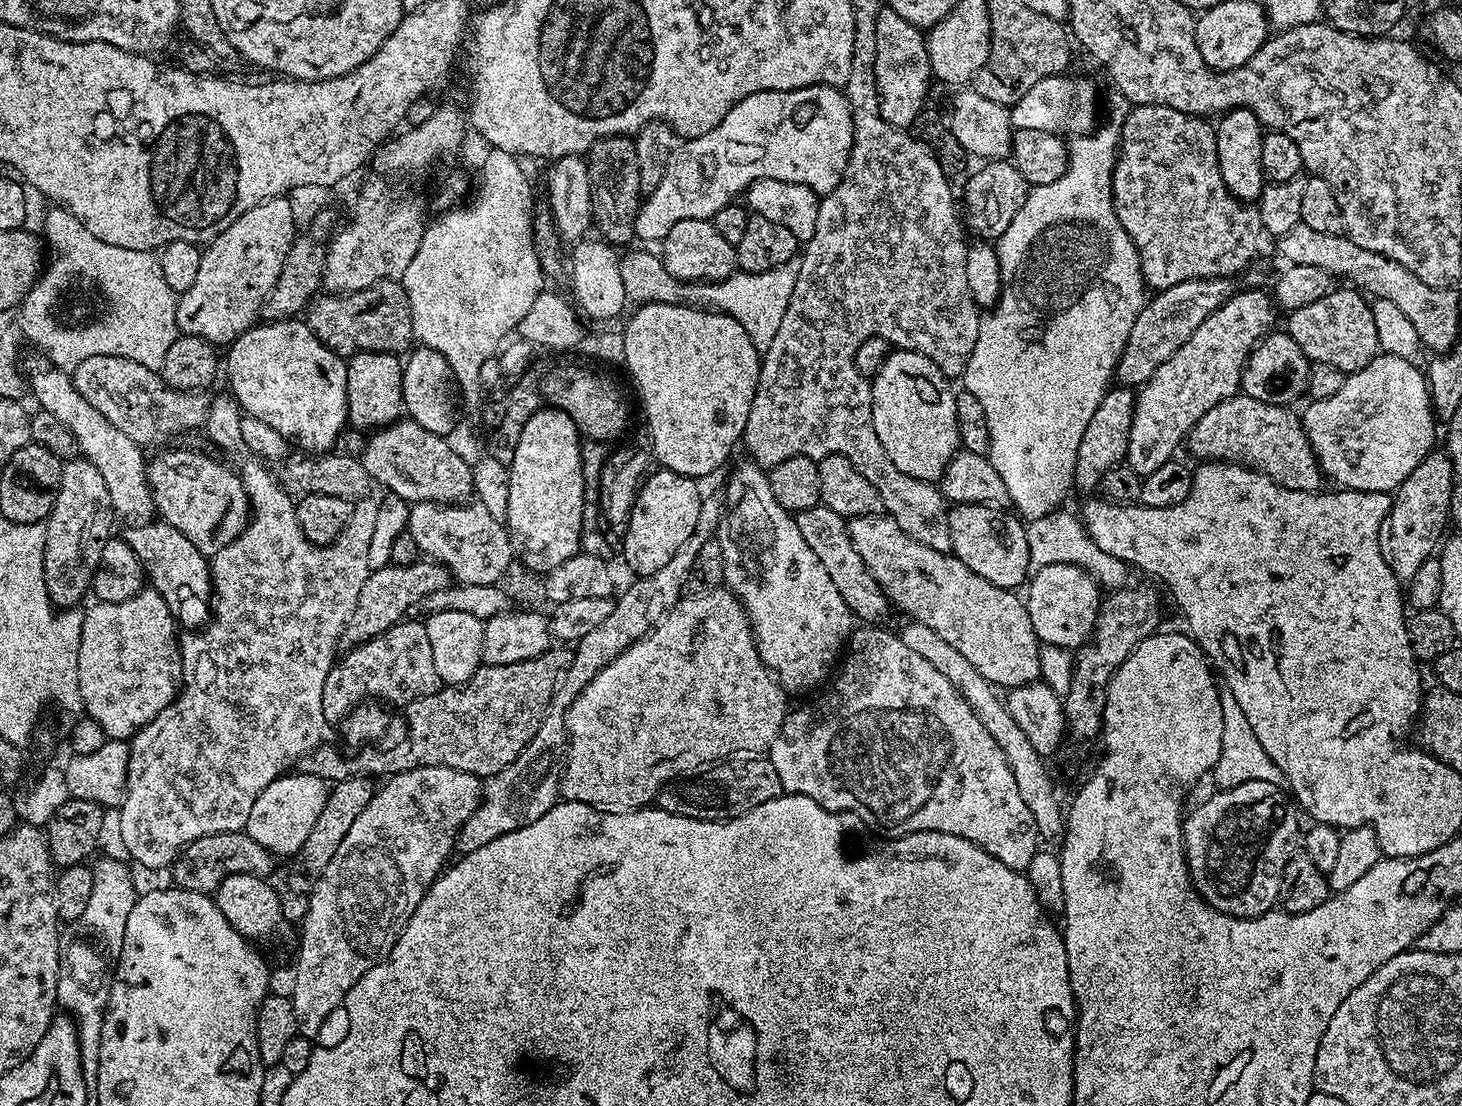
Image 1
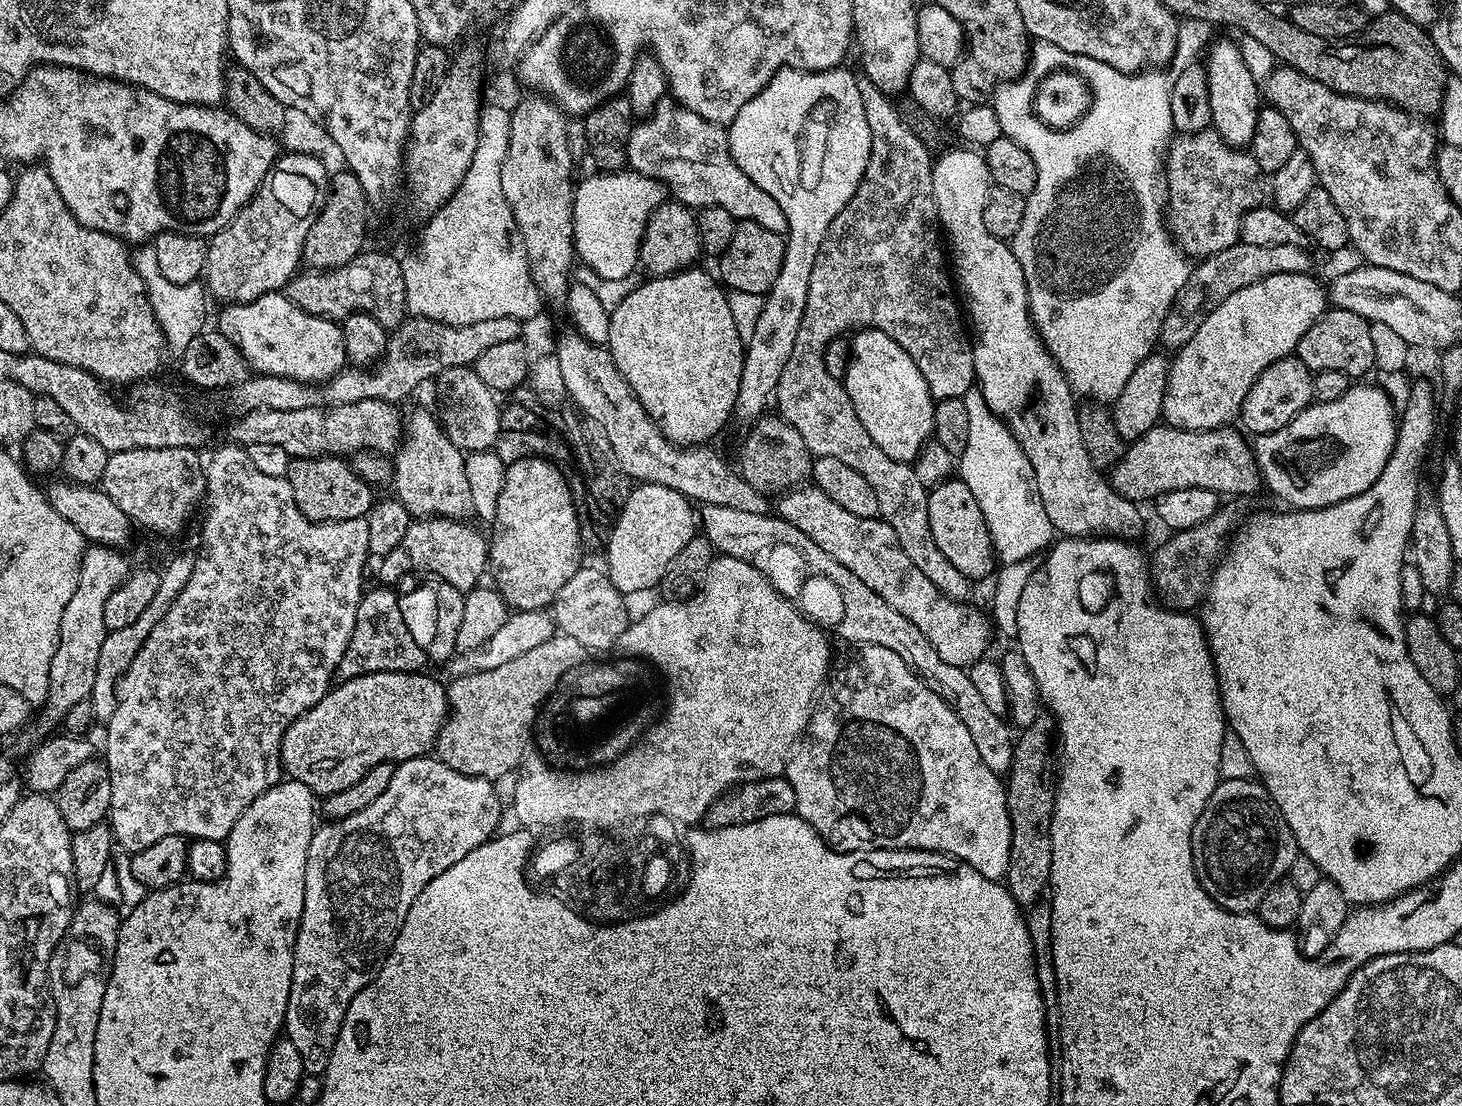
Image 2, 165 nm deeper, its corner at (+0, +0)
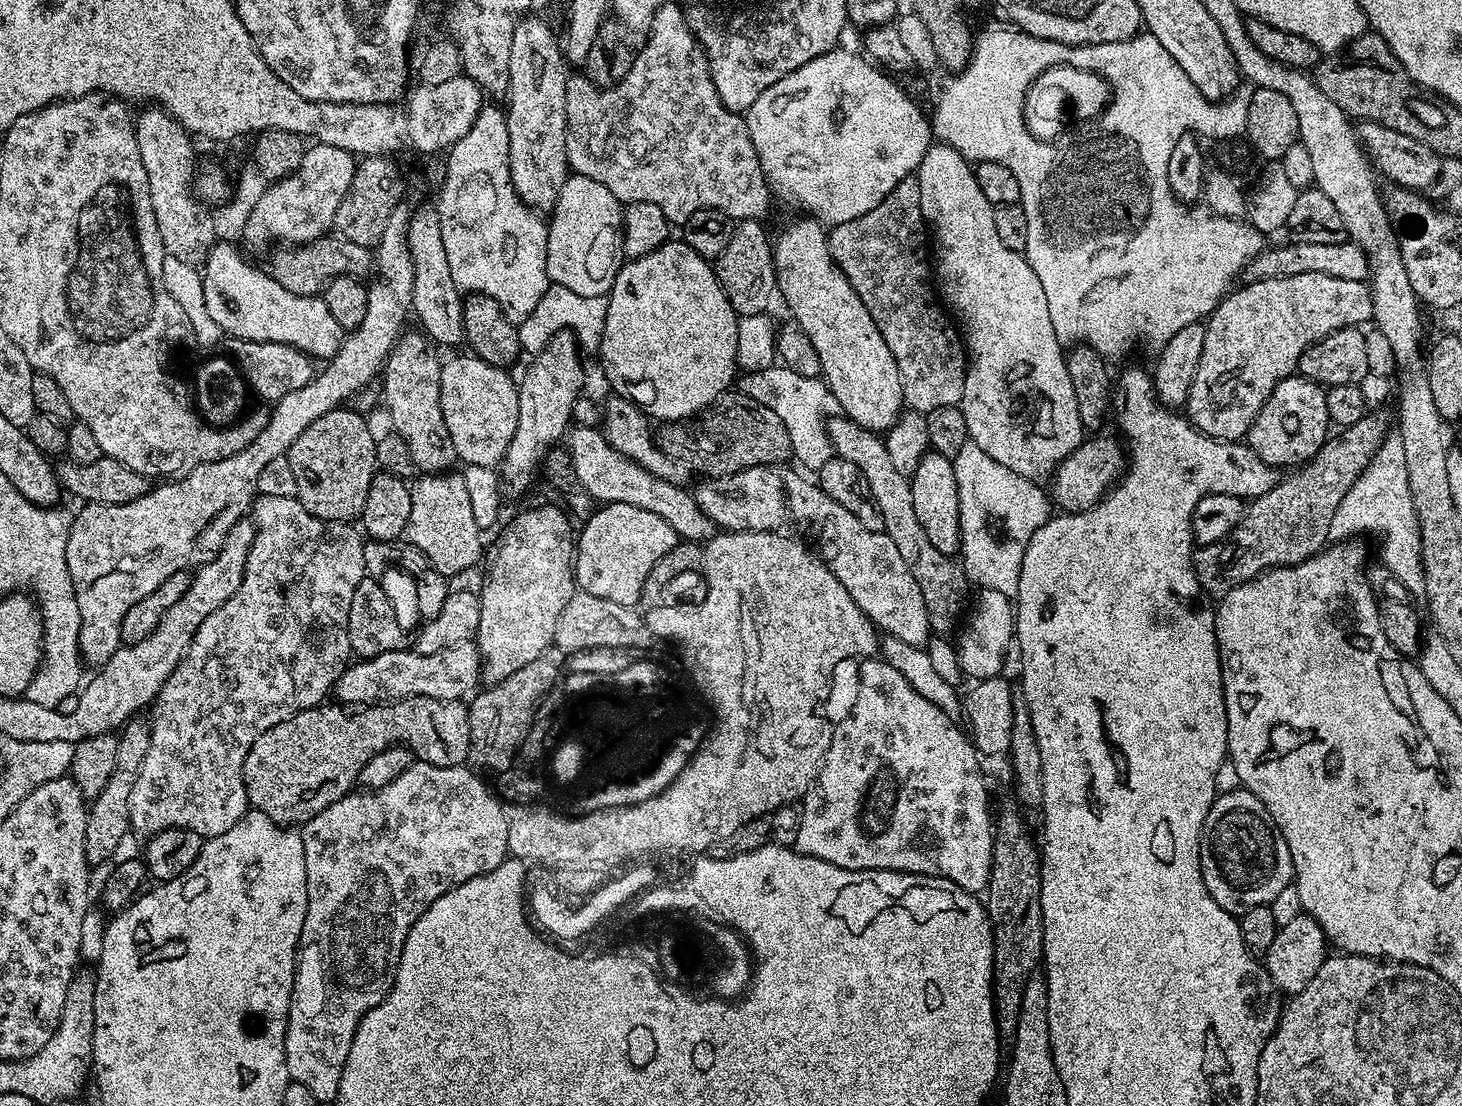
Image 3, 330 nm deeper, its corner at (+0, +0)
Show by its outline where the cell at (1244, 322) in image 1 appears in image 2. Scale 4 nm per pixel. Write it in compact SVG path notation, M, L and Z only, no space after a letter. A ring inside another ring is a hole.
M1308 272L1274 274L1254 282L1254 286L1234 290L1198 326L1194 338L1175 349L1162 402L1163 423L1182 430L1231 425L1239 417L1242 402L1258 374L1266 366L1293 355L1302 334L1314 326L1329 304L1327 291Z

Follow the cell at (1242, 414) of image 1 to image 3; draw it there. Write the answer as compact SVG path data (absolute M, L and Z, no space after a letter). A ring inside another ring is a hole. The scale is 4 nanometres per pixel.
M1096 436L1085 439L1061 462L1050 477L1050 500L1057 509L1064 512L1085 512L1097 504L1101 498L1124 475L1126 448L1112 436Z

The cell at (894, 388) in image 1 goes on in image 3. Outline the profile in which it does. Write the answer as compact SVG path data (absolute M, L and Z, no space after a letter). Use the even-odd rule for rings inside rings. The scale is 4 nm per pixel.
M815 218L803 219L790 221L774 236L772 261L776 263L776 286L779 295L784 295L784 300L792 311L791 319L800 324L806 334L810 334L810 342L814 342L814 350L818 350L818 358L822 358L822 379L840 403L841 413L872 433L887 433L906 408L894 354L882 338L870 311L866 310L860 293L854 290L854 286L850 286L850 282L834 262L828 249L825 225Z

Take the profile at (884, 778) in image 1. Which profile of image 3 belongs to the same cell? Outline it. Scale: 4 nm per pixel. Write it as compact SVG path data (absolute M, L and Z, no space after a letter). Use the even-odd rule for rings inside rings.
M864 658L859 661L860 664L860 685L856 688L856 701L852 704L852 713L845 718L841 724L837 723L832 729L832 741L826 750L823 760L820 762L820 770L814 781L814 790L809 790L802 797L802 811L800 814L800 825L798 826L798 834L796 841L798 847L802 850L804 856L813 856L814 858L822 858L822 862L830 862L834 866L842 866L846 870L866 870L867 868L881 868L882 870L894 870L895 872L917 872L923 876L941 876L950 882L954 882L958 886L962 886L967 892L980 894L988 887L988 879L990 878L990 870L992 869L992 841L994 839L994 816L988 813L988 788L984 785L984 776L980 773L981 757L978 755L973 742L967 735L960 733L960 724L949 718L938 706L934 706L932 702L928 702L922 694L915 692L914 687L910 686L906 678L898 672L893 666L890 666L881 658Z

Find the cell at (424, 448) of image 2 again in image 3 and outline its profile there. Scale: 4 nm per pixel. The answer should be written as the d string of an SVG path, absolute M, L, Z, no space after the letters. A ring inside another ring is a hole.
M405 331L396 345L392 347L382 369L384 392L382 388L382 404L388 407L388 416L392 419L391 427L410 446L410 458L414 458L417 469L421 473L446 472L457 463L458 457L450 442L450 430L446 430L446 418L442 418L440 405L440 365L441 357L436 357L437 349L430 343L429 337L423 331Z

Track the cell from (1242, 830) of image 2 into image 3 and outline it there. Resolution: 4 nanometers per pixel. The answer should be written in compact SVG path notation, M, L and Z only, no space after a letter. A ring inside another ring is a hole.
M1243 790L1221 792L1217 795L1215 802L1210 806L1210 810L1206 814L1204 829L1200 831L1200 869L1202 870L1202 878L1206 882L1206 890L1210 894L1210 898L1214 898L1214 902L1218 902L1218 906L1222 906L1222 910L1226 910L1233 914L1243 914L1248 908L1253 908L1259 904L1271 905L1272 900L1278 898L1278 894L1282 894L1282 890L1289 887L1294 880L1290 850L1286 846L1282 834L1276 829L1276 824L1270 818L1270 814L1266 810L1264 803L1262 803L1254 794L1250 794Z

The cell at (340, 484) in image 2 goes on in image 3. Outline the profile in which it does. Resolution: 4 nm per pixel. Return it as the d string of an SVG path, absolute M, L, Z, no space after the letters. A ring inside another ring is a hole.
M341 406L322 414L287 450L290 470L294 470L296 499L311 516L333 522L352 522L363 517L366 494L377 474L376 441L372 428L359 411ZM352 411L352 412L351 412ZM360 415L360 416L359 416Z

